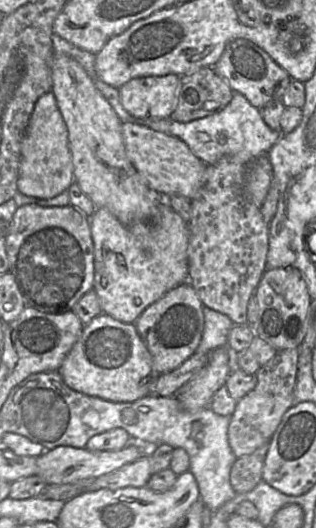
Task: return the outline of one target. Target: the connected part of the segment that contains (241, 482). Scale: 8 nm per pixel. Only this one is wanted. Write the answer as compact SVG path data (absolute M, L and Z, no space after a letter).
M265 444L253 453L236 459L230 472L230 483L237 494L253 490L263 479L262 472L268 444Z

